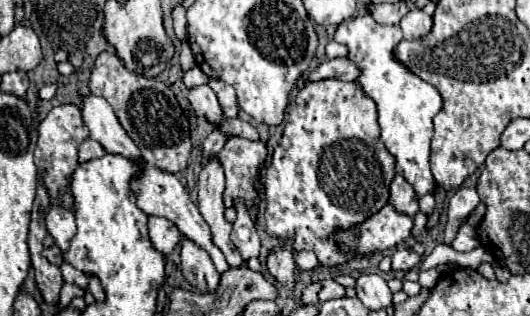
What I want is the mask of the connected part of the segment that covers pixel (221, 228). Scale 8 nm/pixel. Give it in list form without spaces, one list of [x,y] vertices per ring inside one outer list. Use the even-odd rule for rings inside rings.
[[[210,159],[198,177],[198,209],[212,231],[212,243],[224,253],[230,267],[242,267],[246,261],[230,243],[232,225],[224,219],[224,171],[218,159]]]

